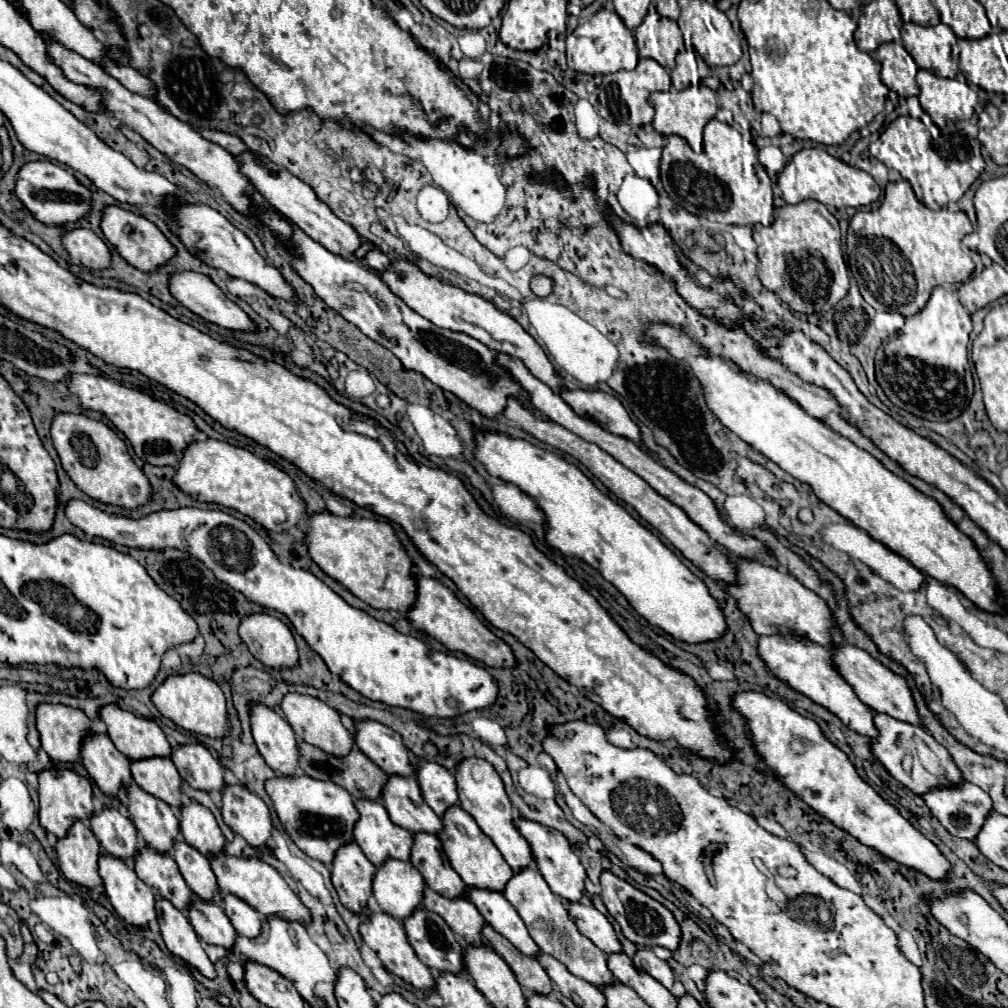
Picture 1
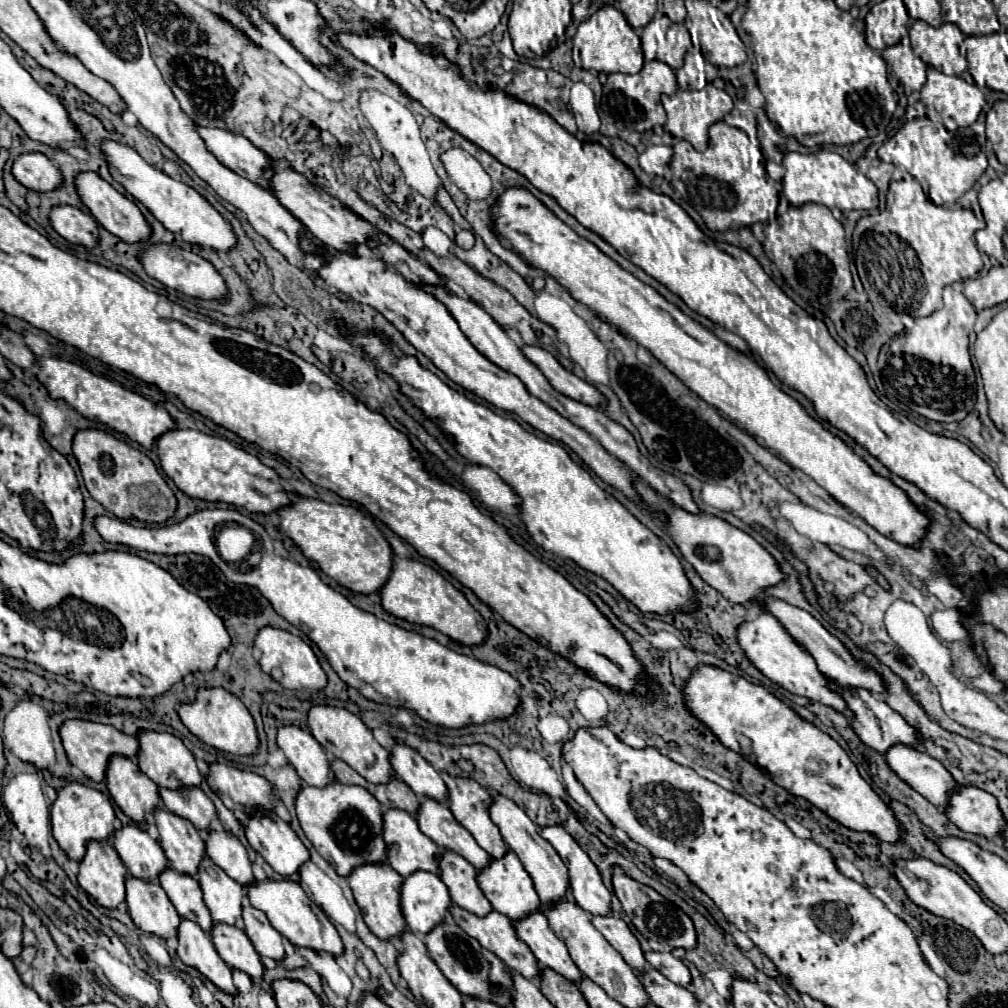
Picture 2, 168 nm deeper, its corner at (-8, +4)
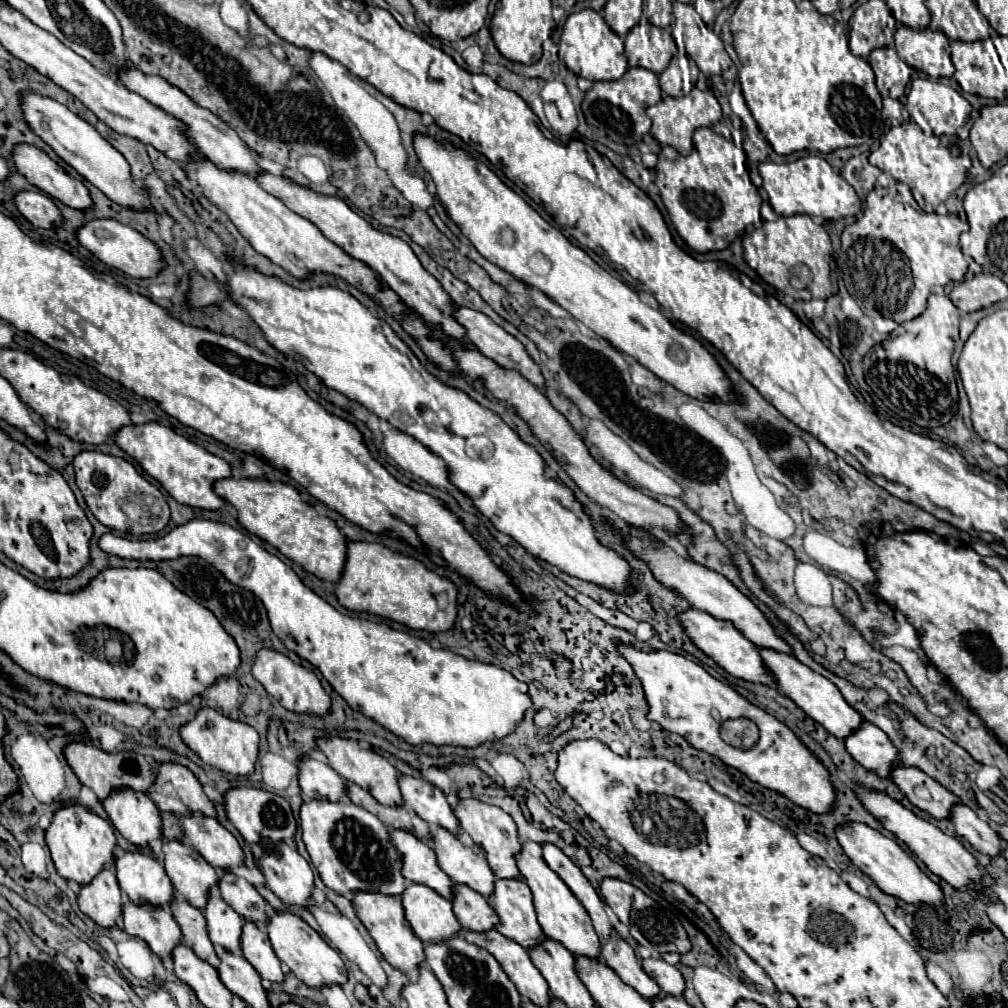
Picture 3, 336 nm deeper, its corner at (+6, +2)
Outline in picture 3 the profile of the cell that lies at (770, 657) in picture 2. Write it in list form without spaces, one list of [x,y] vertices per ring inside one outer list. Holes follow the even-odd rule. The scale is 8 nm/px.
[[[694,607],[678,613],[678,621],[680,621],[684,633],[690,637],[690,641],[700,651],[704,651],[710,659],[714,659],[730,675],[744,679],[744,681],[752,681],[752,683],[764,683],[764,685],[772,683],[772,675],[764,667],[758,647],[754,643],[750,643],[730,621],[718,621],[718,619],[710,617],[708,613],[694,609]]]

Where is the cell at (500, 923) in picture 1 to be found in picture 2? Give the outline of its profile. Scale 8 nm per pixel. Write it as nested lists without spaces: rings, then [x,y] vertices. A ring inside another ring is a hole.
[[[532,911],[532,915],[512,921],[512,925],[516,927],[518,939],[530,947],[542,967],[550,967],[574,983],[582,979],[582,973],[570,959],[566,945],[550,931],[548,921],[540,911]]]

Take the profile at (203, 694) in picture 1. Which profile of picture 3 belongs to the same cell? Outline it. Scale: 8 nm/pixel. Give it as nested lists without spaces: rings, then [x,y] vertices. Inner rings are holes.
[[[202,709],[198,711],[198,715],[186,723],[184,727],[180,727],[180,735],[182,741],[206,763],[212,765],[218,771],[230,773],[230,775],[252,775],[254,773],[254,765],[258,759],[258,731],[242,721],[232,721],[230,717],[220,715],[216,709]]]

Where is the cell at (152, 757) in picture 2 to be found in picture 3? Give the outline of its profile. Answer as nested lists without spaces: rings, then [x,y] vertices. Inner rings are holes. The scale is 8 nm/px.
[[[158,763],[156,767],[158,777],[152,787],[152,801],[156,801],[160,811],[170,811],[176,815],[204,813],[206,817],[216,817],[214,805],[190,769],[176,763]],[[164,783],[172,783],[172,795],[162,795]]]

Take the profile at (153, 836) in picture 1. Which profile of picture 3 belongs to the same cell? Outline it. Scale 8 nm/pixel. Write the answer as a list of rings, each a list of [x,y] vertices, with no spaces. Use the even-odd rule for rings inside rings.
[[[162,839],[166,863],[164,869],[178,891],[178,897],[186,899],[196,909],[204,909],[208,893],[218,887],[218,873],[206,859],[178,839]]]

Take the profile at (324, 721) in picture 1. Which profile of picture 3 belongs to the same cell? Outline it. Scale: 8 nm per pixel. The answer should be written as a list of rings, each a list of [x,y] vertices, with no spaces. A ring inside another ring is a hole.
[[[334,737],[334,739],[318,739],[318,749],[328,757],[328,763],[330,767],[342,775],[348,783],[354,783],[366,791],[370,791],[370,795],[382,803],[382,805],[390,805],[390,807],[398,807],[398,805],[404,805],[402,803],[402,793],[398,789],[398,777],[400,773],[396,771],[394,765],[390,765],[390,761],[370,749],[360,749],[358,741],[354,739],[340,739],[340,737]]]

